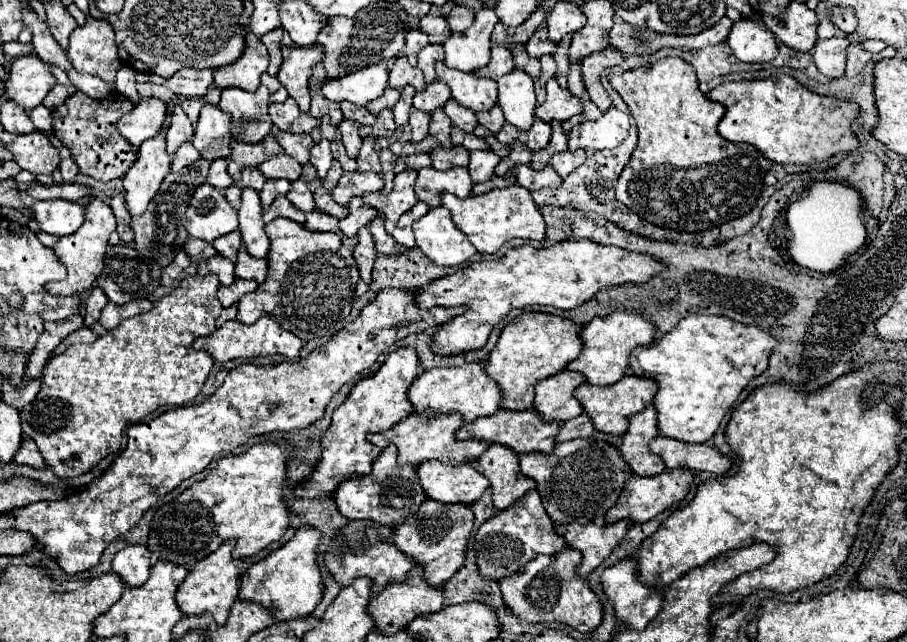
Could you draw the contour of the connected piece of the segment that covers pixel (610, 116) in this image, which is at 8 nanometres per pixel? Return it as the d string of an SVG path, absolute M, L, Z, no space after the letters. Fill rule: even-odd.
M609 107L597 121L585 121L569 131L569 149L611 149L627 137L629 115L617 107Z

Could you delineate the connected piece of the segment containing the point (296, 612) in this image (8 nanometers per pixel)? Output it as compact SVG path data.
M299 527L291 541L287 541L277 551L269 553L265 559L253 563L249 571L241 577L239 599L255 601L267 607L275 619L287 621L297 617L307 617L315 611L323 599L323 575L317 565L317 547L321 543L321 531L313 527Z

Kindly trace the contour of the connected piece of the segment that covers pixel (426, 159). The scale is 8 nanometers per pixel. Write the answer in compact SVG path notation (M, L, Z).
M419 153L419 155L409 155L409 157L399 157L397 159L397 165L395 165L395 173L401 173L403 167L409 167L409 169L415 169L419 171L421 167L429 167L431 165L431 157L429 153Z

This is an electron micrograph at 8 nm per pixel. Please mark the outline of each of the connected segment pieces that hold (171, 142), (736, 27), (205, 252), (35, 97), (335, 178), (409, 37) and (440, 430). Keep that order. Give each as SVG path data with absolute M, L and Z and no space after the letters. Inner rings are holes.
M177 105L171 115L171 125L167 129L167 153L173 155L183 141L189 141L193 135L193 123Z
M735 21L729 29L727 43L733 55L745 63L765 63L777 55L775 35L761 21Z
M189 237L187 243L185 243L185 249L183 249L187 255L191 255L191 261L199 263L201 259L207 259L207 257L213 257L217 251L213 249L211 243L207 241L201 241L201 239L193 239Z
M19 57L11 63L3 85L3 99L15 101L21 109L31 111L41 105L49 89L55 85L55 77L39 57Z
M333 159L333 165L331 165L331 169L329 169L327 177L323 179L323 187L325 187L325 189L329 189L329 191L333 191L333 189L335 189L335 185L339 183L341 175L343 175L343 169L341 169L339 161L337 161L337 159Z
M411 29L405 35L405 49L403 49L403 53L407 55L407 59L409 59L411 65L417 63L417 53L421 51L421 47L425 43L429 43L429 39L427 39L427 33L423 33L421 29Z
M427 409L423 413L411 413L411 417L405 417L397 425L393 425L387 431L381 433L371 433L367 435L373 445L379 445L385 449L389 443L395 443L399 447L399 463L415 463L421 465L429 459L437 459L443 463L473 463L477 461L489 447L487 441L459 441L455 437L457 429L463 425L463 415L461 413L433 413L433 409Z

